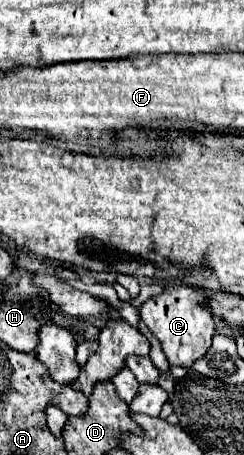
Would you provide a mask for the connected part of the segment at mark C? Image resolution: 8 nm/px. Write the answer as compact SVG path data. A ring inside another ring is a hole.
M171 287L161 291L155 297L149 297L139 313L143 323L149 327L149 331L161 341L163 353L167 355L167 361L171 365L181 365L181 367L191 367L197 359L201 359L209 345L211 345L211 337L215 335L215 321L213 321L213 313L209 311L209 307L205 307L205 295L195 289L195 287Z

